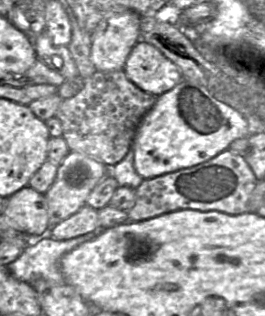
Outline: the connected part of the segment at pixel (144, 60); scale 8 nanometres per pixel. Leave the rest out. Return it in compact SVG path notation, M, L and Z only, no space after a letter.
M141 39L128 55L123 71L137 87L155 97L183 80L180 69L172 61Z

